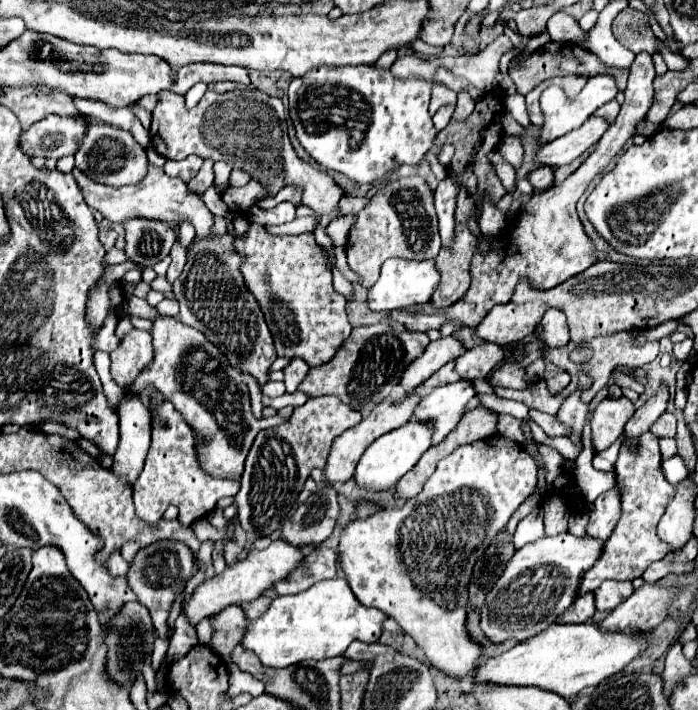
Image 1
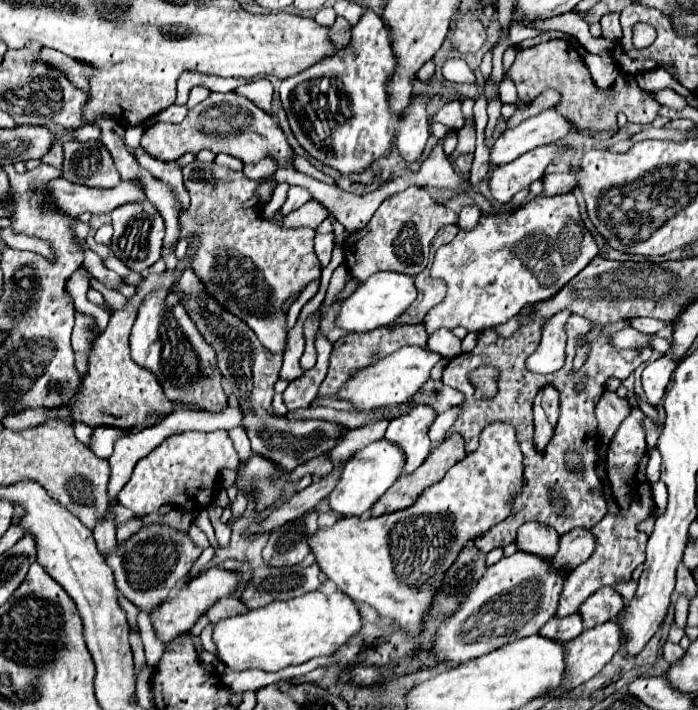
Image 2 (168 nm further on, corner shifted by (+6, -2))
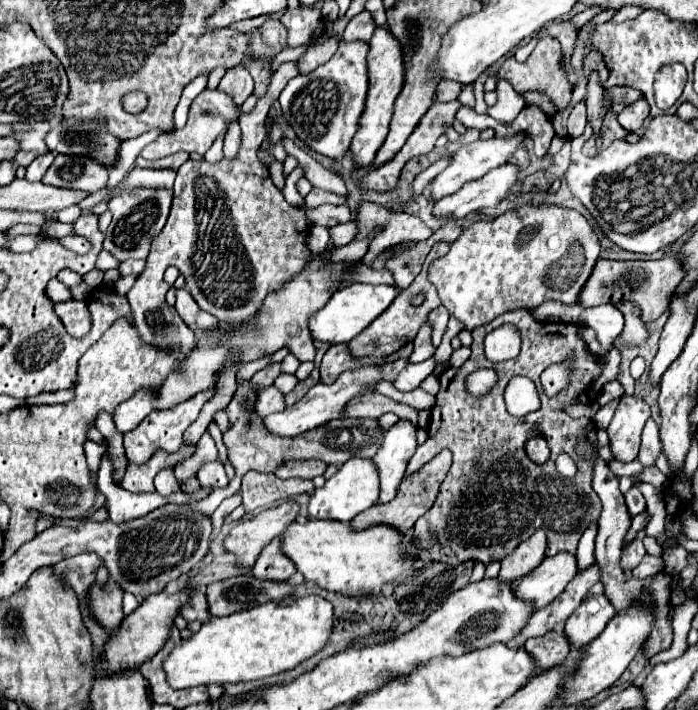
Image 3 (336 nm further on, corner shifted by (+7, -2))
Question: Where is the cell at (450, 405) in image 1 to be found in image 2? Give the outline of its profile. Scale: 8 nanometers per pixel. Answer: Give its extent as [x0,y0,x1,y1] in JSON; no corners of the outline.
[386,405,438,473]

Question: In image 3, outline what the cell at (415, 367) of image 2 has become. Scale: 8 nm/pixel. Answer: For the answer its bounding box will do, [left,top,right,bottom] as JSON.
[263,367,381,437]

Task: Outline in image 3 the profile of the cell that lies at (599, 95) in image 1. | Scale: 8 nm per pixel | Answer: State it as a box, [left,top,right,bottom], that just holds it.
[429,135,525,201]

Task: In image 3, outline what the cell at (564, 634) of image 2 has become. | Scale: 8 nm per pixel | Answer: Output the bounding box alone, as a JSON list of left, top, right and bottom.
[525,631,571,675]

